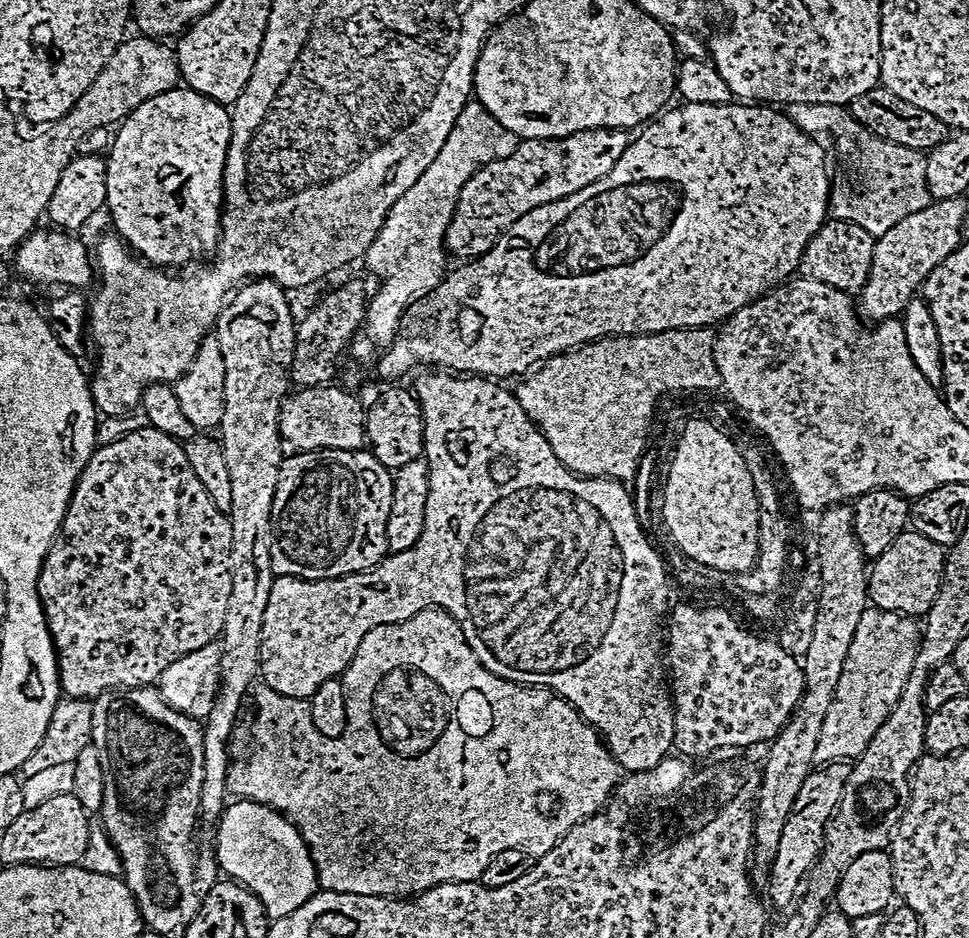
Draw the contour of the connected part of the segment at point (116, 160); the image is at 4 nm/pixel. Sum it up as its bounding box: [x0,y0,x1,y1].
[106,86,232,270]

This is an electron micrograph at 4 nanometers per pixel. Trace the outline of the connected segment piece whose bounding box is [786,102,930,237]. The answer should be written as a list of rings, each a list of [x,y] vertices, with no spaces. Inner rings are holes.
[[[798,102],[787,105],[788,116],[803,132],[820,134],[816,132],[829,132],[836,136],[836,160],[840,163],[840,173],[833,175],[830,180],[830,212],[835,219],[854,222],[862,226],[871,236],[878,237],[886,234],[890,226],[902,222],[909,214],[925,208],[929,202],[928,187],[926,186],[925,153],[915,152],[906,146],[898,146],[894,142],[886,142],[878,138],[870,130],[866,130],[848,112],[842,104],[807,104]]]

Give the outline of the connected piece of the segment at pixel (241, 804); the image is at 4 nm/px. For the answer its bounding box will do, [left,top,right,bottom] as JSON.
[215,798,318,920]

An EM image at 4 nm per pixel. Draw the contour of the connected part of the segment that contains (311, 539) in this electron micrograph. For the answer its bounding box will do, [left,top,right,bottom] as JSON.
[270,448,393,580]

